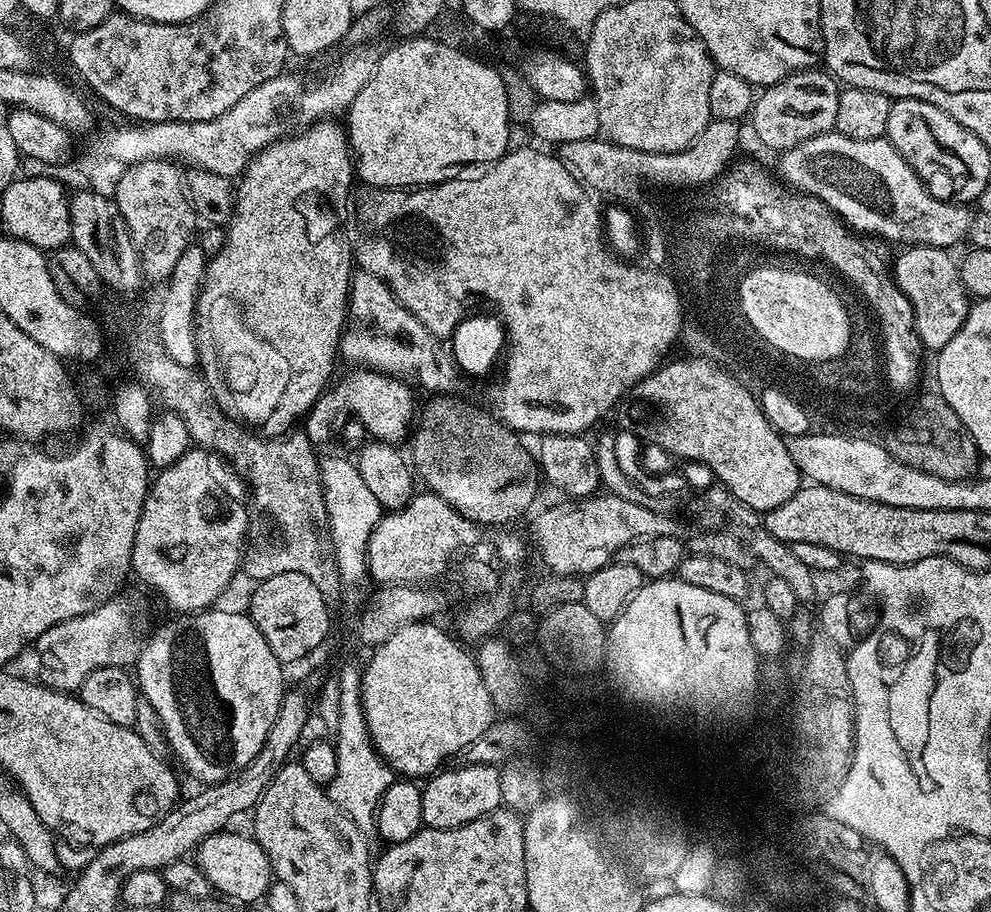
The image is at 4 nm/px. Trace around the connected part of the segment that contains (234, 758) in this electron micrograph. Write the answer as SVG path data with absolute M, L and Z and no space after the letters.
M220 606L213 607L211 610L203 612L193 612L191 614L180 614L169 624L164 624L156 633L147 637L144 648L140 651L140 659L134 665L134 676L138 681L139 691L142 693L143 699L150 702L150 706L154 706L154 710L158 714L158 718L164 727L164 737L168 740L168 746L171 755L180 759L180 764L193 776L196 780L204 780L205 785L217 784L223 780L228 780L249 764L254 758L254 754L258 754L258 750L262 750L262 746L266 742L266 734L270 730L270 726L274 726L274 718L280 716L280 704L284 700L286 685L284 685L284 672L280 660L274 658L274 650L270 650L270 645L266 643L266 638L262 638L262 630L258 630L258 626L254 626L254 622L243 611L240 612L223 612Z

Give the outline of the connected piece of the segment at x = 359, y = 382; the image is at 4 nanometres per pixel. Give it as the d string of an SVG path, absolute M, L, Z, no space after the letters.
M352 370L349 376L344 376L340 381L337 379L323 394L316 399L314 406L309 410L306 419L303 421L303 431L306 433L313 445L320 446L323 440L328 440L332 436L332 431L343 429L344 421L355 418L366 426L369 437L385 440L388 444L399 445L400 439L409 435L414 424L414 408L412 412L412 392L403 379L395 376L387 376L384 372L370 372L367 370Z

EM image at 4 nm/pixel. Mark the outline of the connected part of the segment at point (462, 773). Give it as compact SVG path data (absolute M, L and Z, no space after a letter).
M467 762L461 765L461 768L445 767L423 785L422 818L425 828L457 828L501 807L502 782L499 767Z

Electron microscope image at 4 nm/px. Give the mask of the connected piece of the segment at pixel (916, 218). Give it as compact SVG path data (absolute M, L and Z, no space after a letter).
M835 130L823 132L814 138L810 138L806 142L802 142L798 146L788 148L784 152L779 153L780 172L778 171L779 179L783 180L789 188L797 192L805 192L807 196L818 198L828 209L831 210L845 225L861 234L867 234L869 237L879 238L884 242L900 244L899 246L915 246L925 244L931 248L943 248L945 250L955 249L955 244L962 240L968 240L968 231L972 225L973 213L969 211L963 204L953 204L951 200L939 200L930 194L930 190L918 178L918 174L908 165L906 158L902 158L902 154L898 154L898 150L894 150L894 146L886 138L879 140L855 140L854 138L846 138L846 134Z

